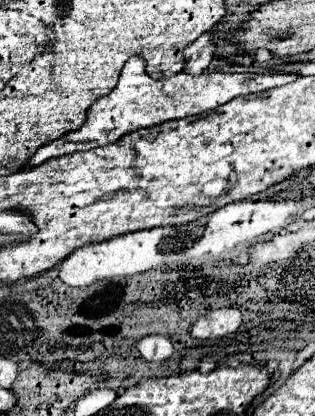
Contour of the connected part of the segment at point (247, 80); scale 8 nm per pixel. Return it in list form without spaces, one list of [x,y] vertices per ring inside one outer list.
[[[131,56],[127,64],[123,66],[123,72],[119,76],[117,86],[107,94],[95,100],[95,104],[89,108],[85,124],[79,130],[67,132],[67,136],[61,136],[53,140],[49,146],[43,144],[33,154],[33,160],[25,164],[21,170],[29,170],[39,166],[41,162],[57,156],[71,154],[75,150],[91,150],[97,146],[105,146],[111,142],[117,142],[123,134],[149,128],[155,124],[163,124],[173,118],[187,118],[195,116],[207,110],[213,110],[237,96],[247,96],[253,92],[263,92],[269,88],[277,88],[283,84],[289,84],[297,80],[299,74],[295,72],[277,72],[277,74],[227,74],[227,72],[203,72],[199,76],[189,76],[187,72],[177,72],[171,78],[165,80],[153,80],[145,72],[145,60],[141,56]]]

